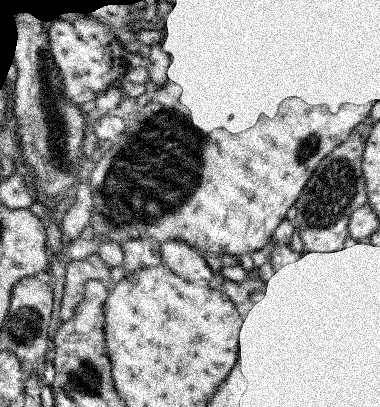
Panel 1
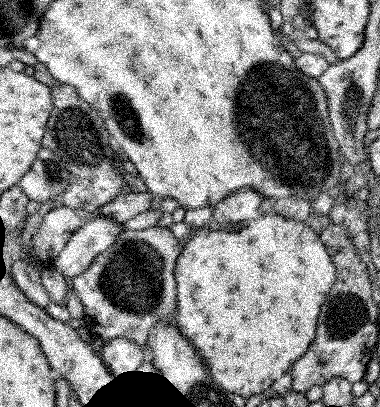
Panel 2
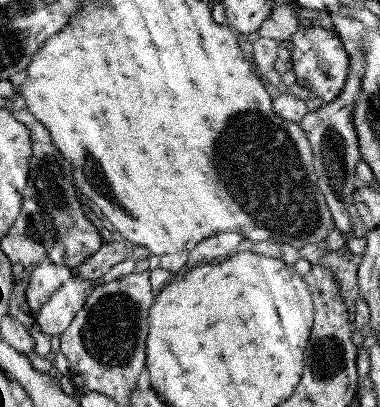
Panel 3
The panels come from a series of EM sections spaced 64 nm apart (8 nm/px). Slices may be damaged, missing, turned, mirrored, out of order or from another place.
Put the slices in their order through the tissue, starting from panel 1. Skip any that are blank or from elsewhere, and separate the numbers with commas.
1, 2, 3

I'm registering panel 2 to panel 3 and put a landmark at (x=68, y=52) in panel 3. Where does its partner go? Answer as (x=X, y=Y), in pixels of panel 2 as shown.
(x=92, y=3)

